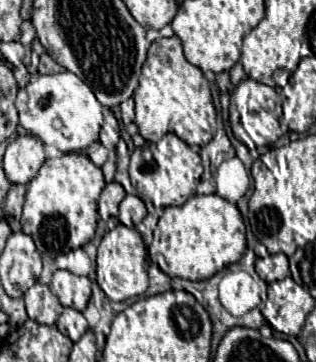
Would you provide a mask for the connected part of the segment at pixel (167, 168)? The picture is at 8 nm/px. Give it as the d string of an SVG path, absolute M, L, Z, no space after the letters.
M175 134L163 136L157 144L145 144L143 148L135 148L131 154L129 176L131 184L137 188L137 196L143 200L151 200L163 208L185 204L195 194L201 174L203 166L199 154L193 152L189 144L185 144Z

